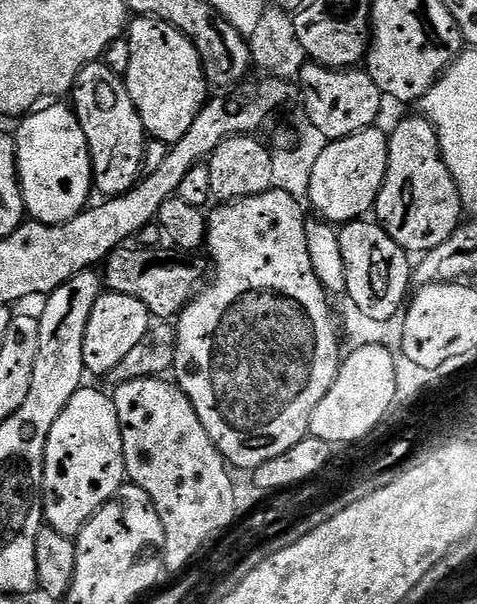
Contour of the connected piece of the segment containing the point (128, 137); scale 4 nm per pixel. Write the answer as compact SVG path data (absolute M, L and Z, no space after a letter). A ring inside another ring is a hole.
M103 60L82 67L78 79L72 85L70 105L76 111L82 135L86 135L95 192L101 193L99 196L104 199L130 192L140 180L146 165L146 134L142 119L134 107L134 99L130 99L130 91L124 85L123 76L110 71Z

